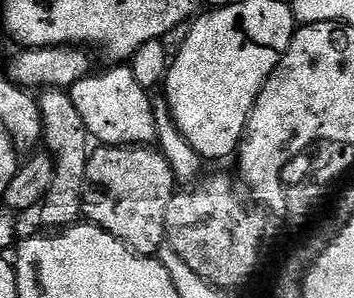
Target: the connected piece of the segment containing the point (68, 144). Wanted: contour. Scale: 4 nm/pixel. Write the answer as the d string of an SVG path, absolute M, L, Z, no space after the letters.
M48 88L39 95L38 101L44 129L42 142L56 163L54 180L50 180L50 188L38 207L38 215L40 214L41 224L48 226L44 228L67 228L77 225L84 212L84 185L90 153L90 135L86 124L82 124L82 115L78 113L78 108L74 108L74 100L69 91Z

